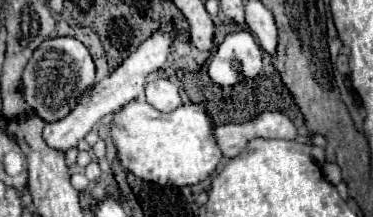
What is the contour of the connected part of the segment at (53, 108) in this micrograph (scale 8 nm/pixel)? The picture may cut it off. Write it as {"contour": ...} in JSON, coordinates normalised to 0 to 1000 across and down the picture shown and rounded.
{"contour":[[[190,166],[126,175],[78,267],[62,323],[62,461],[72,498],[115,562],[169,553],[228,433],[233,406],[255,387],[255,295],[223,194]]]}

